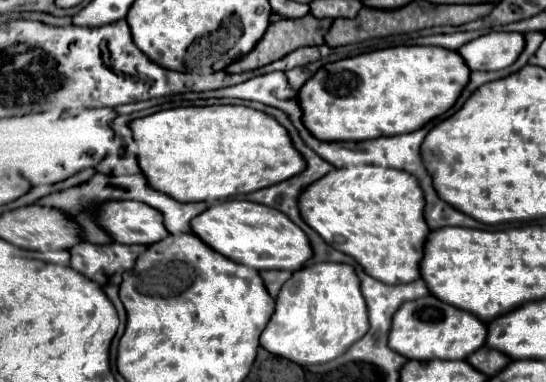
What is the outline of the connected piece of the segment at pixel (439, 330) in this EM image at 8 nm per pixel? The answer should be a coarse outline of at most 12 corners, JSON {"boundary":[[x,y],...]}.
{"boundary":[[434,296],[404,302],[388,346],[408,360],[464,360],[486,324]]}

